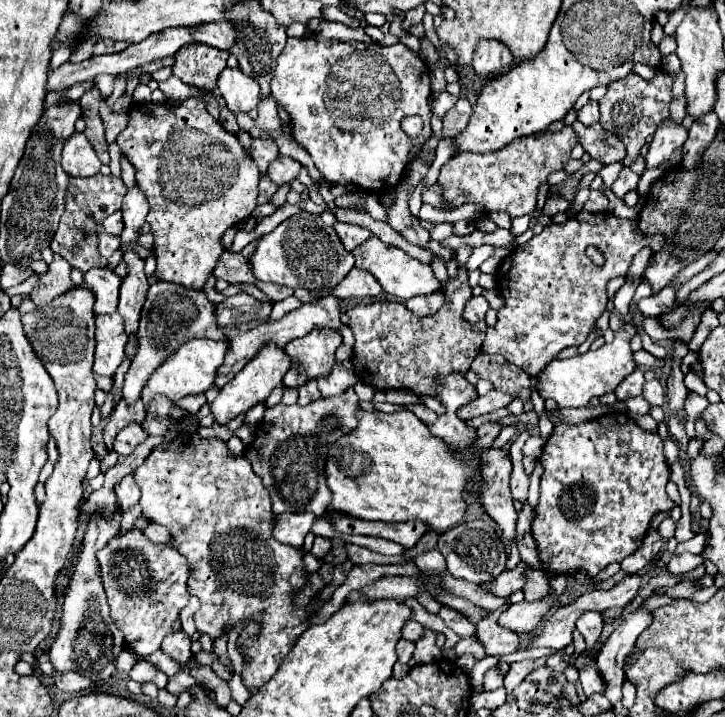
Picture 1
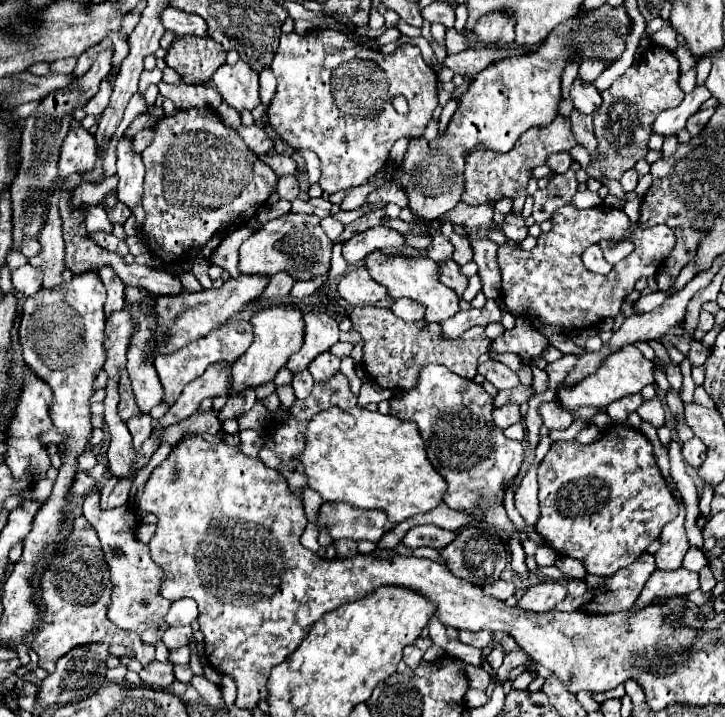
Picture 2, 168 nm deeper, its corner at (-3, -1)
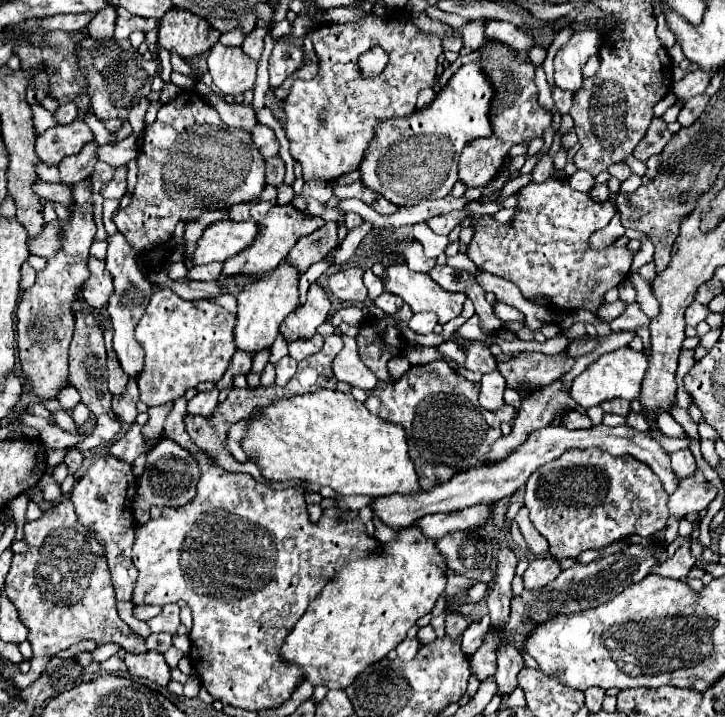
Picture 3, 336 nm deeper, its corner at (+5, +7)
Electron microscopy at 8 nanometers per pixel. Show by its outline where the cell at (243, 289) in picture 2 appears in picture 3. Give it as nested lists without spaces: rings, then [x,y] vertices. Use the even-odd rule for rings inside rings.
[[[292,203],[288,205],[276,205],[268,211],[266,219],[260,221],[260,233],[256,237],[256,241],[244,249],[242,253],[238,253],[236,257],[228,259],[222,267],[220,273],[220,281],[234,277],[234,275],[250,275],[250,273],[270,273],[272,269],[276,269],[276,265],[286,257],[286,253],[290,251],[290,247],[304,235],[310,235],[312,231],[320,229],[320,225],[324,225],[322,217],[304,217],[298,209],[292,207]]]

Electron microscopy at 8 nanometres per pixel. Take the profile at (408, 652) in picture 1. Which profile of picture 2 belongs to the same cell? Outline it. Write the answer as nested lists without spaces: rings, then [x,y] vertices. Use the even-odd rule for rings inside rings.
[[[408,645],[408,647],[404,649],[404,659],[402,659],[402,661],[404,661],[408,667],[414,669],[414,667],[418,667],[418,663],[422,661],[422,655],[424,655],[424,653],[422,653],[416,645]]]

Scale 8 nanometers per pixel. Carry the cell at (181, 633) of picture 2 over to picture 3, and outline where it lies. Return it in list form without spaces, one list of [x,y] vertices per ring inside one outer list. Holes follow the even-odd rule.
[[[176,603],[164,605],[164,609],[162,609],[160,615],[148,619],[148,625],[150,625],[152,633],[162,633],[162,631],[166,631],[166,633],[174,635],[176,629],[178,629],[178,625],[180,625],[178,613],[180,613],[180,607],[178,607]]]

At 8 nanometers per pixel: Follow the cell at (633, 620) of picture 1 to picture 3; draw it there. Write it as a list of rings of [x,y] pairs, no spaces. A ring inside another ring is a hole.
[[[696,524],[693,526],[693,531],[690,534],[691,539],[676,549],[676,553],[670,557],[670,561],[652,567],[652,573],[656,573],[656,575],[666,575],[666,577],[670,577],[670,579],[684,579],[684,577],[690,573],[692,565],[694,565],[691,543],[698,538],[699,533],[700,524]]]

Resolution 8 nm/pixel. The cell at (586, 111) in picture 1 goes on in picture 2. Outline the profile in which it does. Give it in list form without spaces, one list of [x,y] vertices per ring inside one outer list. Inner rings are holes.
[[[580,75],[574,79],[572,89],[570,89],[570,99],[574,103],[574,107],[580,113],[588,113],[592,115],[600,105],[602,105],[602,97],[598,93],[598,89],[592,83],[584,83],[580,79]]]

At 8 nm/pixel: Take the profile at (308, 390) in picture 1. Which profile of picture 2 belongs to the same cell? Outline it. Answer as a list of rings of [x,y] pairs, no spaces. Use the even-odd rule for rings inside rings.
[[[300,371],[300,373],[294,373],[294,377],[292,377],[292,389],[294,389],[294,395],[298,397],[298,399],[306,399],[308,397],[308,393],[312,391],[312,385],[314,385],[314,379],[312,379],[312,375],[308,373],[308,371]]]

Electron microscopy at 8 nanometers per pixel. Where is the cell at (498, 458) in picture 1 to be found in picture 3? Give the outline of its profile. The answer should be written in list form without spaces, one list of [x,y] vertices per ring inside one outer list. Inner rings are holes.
[[[432,361],[426,365],[412,365],[398,381],[378,381],[376,389],[368,391],[368,403],[364,403],[374,415],[384,417],[388,421],[396,421],[406,429],[410,457],[416,465],[416,473],[420,477],[420,485],[424,491],[450,481],[458,471],[462,471],[462,465],[476,465],[482,461],[492,445],[502,437],[500,423],[512,421],[516,415],[516,409],[510,405],[504,405],[498,411],[482,409],[478,403],[480,383],[472,383],[466,377],[462,377],[458,371],[454,371],[446,361]]]

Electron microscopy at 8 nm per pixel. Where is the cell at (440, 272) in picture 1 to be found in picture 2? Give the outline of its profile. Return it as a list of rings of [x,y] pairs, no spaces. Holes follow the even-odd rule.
[[[370,227],[362,233],[356,233],[356,237],[352,237],[352,241],[348,241],[348,245],[342,247],[342,255],[348,261],[348,265],[356,265],[358,261],[362,261],[368,253],[372,251],[402,251],[406,257],[418,255],[422,253],[420,249],[410,249],[404,243],[404,237],[394,231],[394,229],[386,229],[386,227]]]

